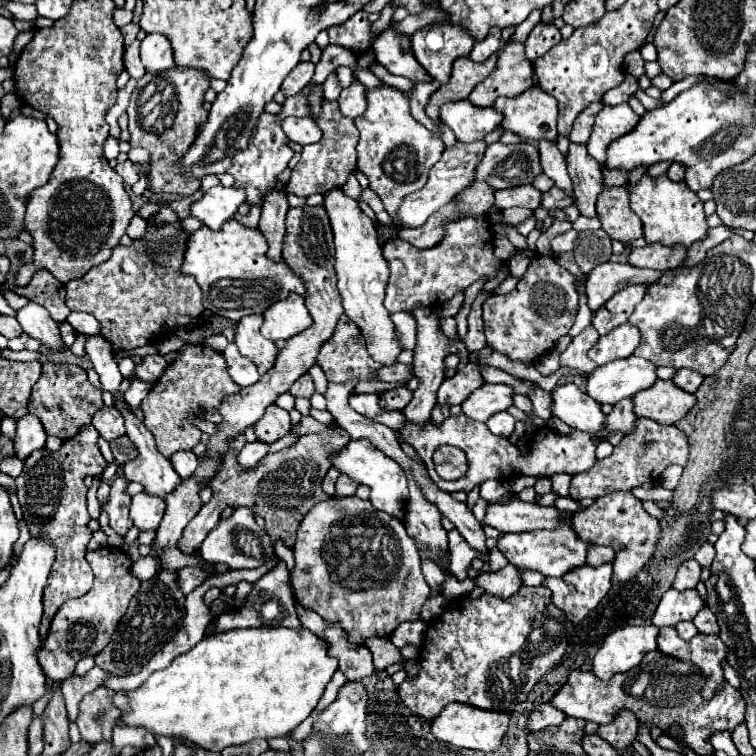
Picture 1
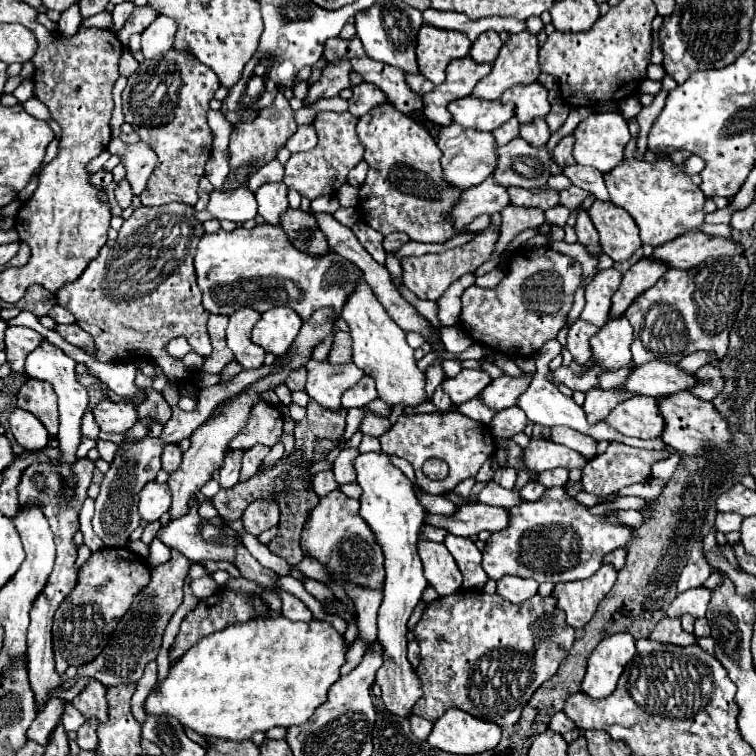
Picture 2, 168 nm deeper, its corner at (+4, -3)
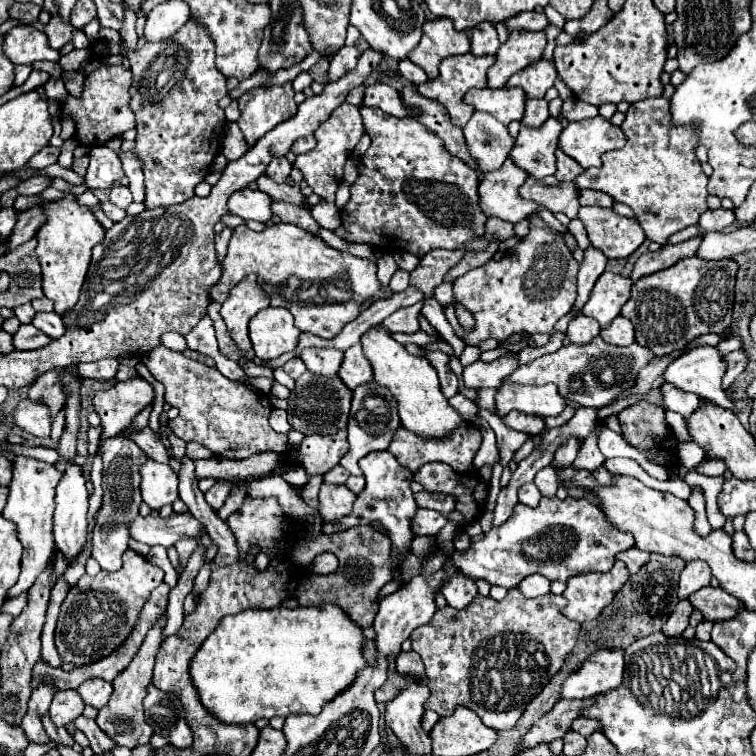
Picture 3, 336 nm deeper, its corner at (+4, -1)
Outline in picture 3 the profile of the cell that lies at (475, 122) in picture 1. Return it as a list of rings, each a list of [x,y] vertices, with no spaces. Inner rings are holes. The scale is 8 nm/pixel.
[[[520,88],[470,90],[470,92],[466,92],[464,100],[466,100],[466,104],[474,106],[474,110],[492,114],[502,124],[520,120],[524,114],[524,104],[526,104],[526,96]]]

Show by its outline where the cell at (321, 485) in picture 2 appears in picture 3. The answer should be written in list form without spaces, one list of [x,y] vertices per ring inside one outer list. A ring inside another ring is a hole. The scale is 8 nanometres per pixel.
[[[338,464],[338,466],[334,466],[330,472],[324,474],[324,480],[326,480],[326,482],[332,482],[332,484],[344,484],[344,482],[348,480],[348,476],[350,476],[350,474]]]

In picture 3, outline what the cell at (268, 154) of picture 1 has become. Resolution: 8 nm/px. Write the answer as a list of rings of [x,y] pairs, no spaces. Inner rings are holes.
[[[292,84],[254,88],[248,96],[240,100],[240,118],[238,126],[246,138],[248,146],[254,146],[260,136],[264,136],[274,124],[290,120],[296,112]]]

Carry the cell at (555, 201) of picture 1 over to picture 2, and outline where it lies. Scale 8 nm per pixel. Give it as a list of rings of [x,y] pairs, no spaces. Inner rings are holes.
[[[570,186],[570,188],[566,188],[566,190],[560,192],[560,204],[566,206],[566,208],[570,208],[570,210],[574,210],[574,208],[578,208],[588,196],[590,196],[590,192],[586,192],[586,190],[578,188],[578,186]]]

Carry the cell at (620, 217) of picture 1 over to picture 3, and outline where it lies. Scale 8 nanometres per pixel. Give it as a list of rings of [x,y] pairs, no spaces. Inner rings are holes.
[[[584,206],[578,212],[590,242],[608,258],[628,258],[644,240],[644,232],[636,218],[624,218],[612,208]]]

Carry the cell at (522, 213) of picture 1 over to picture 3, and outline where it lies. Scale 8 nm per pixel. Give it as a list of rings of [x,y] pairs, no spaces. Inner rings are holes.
[[[360,108],[360,114],[362,114],[362,120],[364,120],[364,128],[366,128],[366,134],[370,136],[372,144],[370,148],[366,150],[366,154],[358,160],[358,178],[356,182],[350,186],[350,202],[346,204],[346,208],[342,210],[342,226],[348,230],[348,236],[346,240],[350,242],[368,242],[368,244],[376,244],[380,248],[402,248],[402,250],[408,250],[416,256],[424,256],[428,254],[430,250],[434,248],[442,248],[442,250],[456,250],[460,248],[462,244],[466,244],[468,240],[480,236],[484,232],[484,222],[486,222],[486,214],[480,210],[478,206],[478,174],[466,166],[460,158],[452,156],[444,146],[442,146],[442,140],[434,134],[430,134],[420,122],[416,122],[414,118],[396,118],[396,116],[388,116],[384,114],[380,108]]]

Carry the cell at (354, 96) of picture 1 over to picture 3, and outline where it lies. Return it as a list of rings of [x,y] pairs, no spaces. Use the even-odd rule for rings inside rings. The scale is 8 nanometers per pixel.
[[[378,82],[378,84],[370,84],[364,88],[364,102],[362,106],[378,106],[380,110],[384,110],[390,116],[412,116],[412,112],[406,110],[406,106],[400,100],[400,94],[396,88]]]

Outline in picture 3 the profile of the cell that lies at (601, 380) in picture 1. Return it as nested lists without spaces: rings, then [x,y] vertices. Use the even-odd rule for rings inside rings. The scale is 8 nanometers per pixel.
[[[700,346],[676,358],[664,370],[664,380],[684,392],[698,394],[700,398],[708,398],[735,412],[734,405],[728,402],[726,392],[722,390],[724,370],[726,364],[718,350],[714,346]]]

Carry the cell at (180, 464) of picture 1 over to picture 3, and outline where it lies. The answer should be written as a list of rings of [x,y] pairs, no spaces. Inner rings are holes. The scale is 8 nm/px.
[[[144,428],[144,430],[140,430],[140,432],[134,432],[134,434],[130,436],[130,440],[134,440],[152,460],[162,462],[162,464],[168,464],[168,462],[170,462],[168,448],[162,444],[160,436],[158,436],[152,428]]]

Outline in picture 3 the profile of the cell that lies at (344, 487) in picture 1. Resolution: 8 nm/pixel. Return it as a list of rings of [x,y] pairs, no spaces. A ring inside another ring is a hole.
[[[376,382],[366,384],[366,386],[358,386],[354,390],[352,410],[350,410],[350,418],[348,418],[350,450],[348,450],[348,454],[342,456],[340,464],[352,476],[360,476],[362,470],[358,466],[358,460],[372,450],[386,450],[394,432],[396,432],[396,428],[398,428],[398,424],[400,424],[400,420],[398,420],[398,410],[396,410],[396,404],[394,404],[394,396],[390,396],[390,392],[386,388],[378,386]]]

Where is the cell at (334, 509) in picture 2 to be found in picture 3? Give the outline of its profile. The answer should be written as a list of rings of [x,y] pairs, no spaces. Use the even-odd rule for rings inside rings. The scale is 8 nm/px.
[[[322,484],[320,486],[320,500],[318,500],[318,512],[324,522],[336,524],[344,516],[352,512],[352,504],[356,500],[356,494],[350,492],[346,486],[336,484]]]

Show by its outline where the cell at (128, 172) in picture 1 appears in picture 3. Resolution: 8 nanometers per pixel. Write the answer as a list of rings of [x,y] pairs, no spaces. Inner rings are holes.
[[[118,184],[118,186],[112,186],[112,190],[110,190],[110,202],[114,204],[114,206],[118,206],[118,208],[128,208],[128,204],[132,202],[132,194],[130,194],[130,190],[128,190],[128,186],[122,186],[122,184]]]

